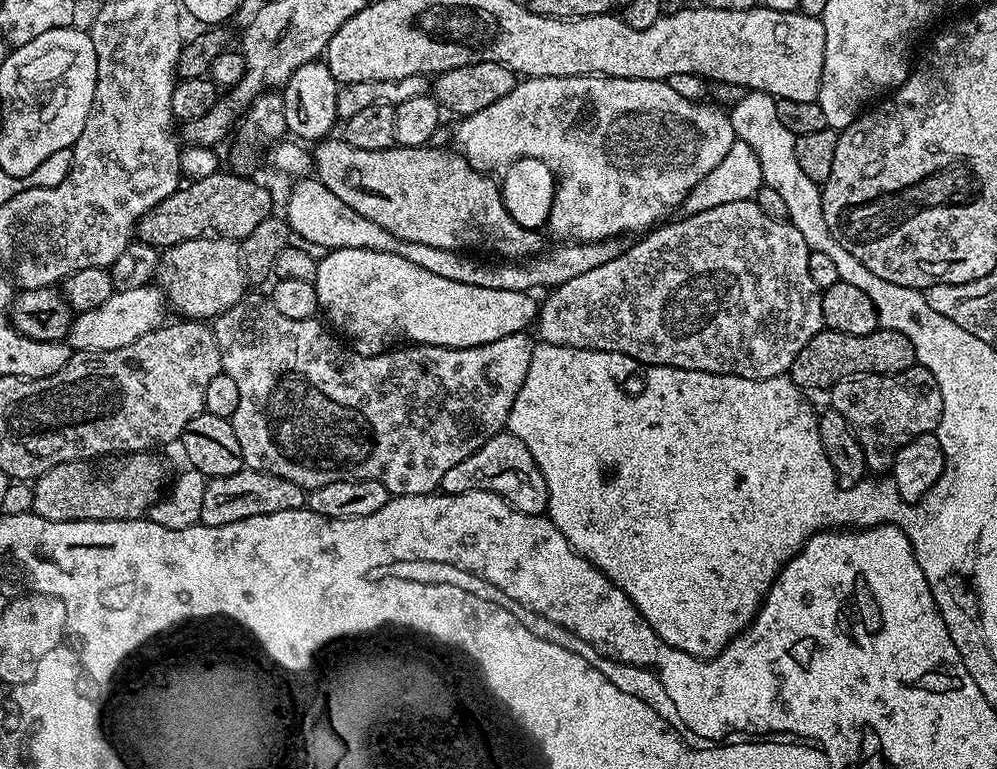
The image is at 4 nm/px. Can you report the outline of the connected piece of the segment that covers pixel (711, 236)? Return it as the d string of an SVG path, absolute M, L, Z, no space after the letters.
M755 199L729 202L726 206L714 206L714 210L702 210L702 214L684 216L679 219L661 223L647 234L641 235L637 239L640 241L629 246L618 258L614 258L614 262L606 262L606 266L594 266L594 270L586 270L586 274L578 274L578 278L570 278L570 282L558 284L551 289L545 295L548 297L542 300L538 308L539 339L546 344L626 354L634 358L640 366L657 364L671 368L702 370L714 374L730 374L755 380L785 375L791 369L794 358L798 358L798 354L806 346L806 342L810 342L810 338L814 338L814 334L818 334L824 328L820 301L822 289L814 286L814 278L810 278L808 265L810 249L806 238L802 238L802 234L798 234L796 227L789 224L787 219L768 218L759 209Z

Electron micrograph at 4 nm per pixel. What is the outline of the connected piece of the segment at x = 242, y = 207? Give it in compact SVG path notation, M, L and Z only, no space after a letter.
M212 172L209 176L194 181L193 184L185 183L177 188L174 194L170 194L170 198L158 202L154 210L150 210L140 219L139 243L150 244L157 250L163 250L172 248L175 244L197 240L203 236L217 236L237 242L244 241L261 222L266 222L266 218L273 215L272 192L268 188L263 188L256 180L247 180L249 178L247 175L228 172Z

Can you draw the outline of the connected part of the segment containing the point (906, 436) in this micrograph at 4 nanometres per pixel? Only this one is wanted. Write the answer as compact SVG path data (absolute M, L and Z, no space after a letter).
M919 366L889 376L873 372L847 376L832 385L830 395L831 411L842 414L854 430L864 451L867 471L872 474L887 473L898 450L922 434L935 433L942 418L942 390L938 390L934 374Z

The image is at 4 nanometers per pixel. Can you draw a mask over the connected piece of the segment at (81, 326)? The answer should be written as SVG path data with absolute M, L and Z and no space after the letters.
M145 286L138 290L113 291L112 296L106 298L106 302L102 302L102 306L94 306L94 310L86 310L73 319L66 343L69 348L78 352L105 352L106 350L118 350L122 346L130 346L134 338L142 338L142 334L152 332L165 323L164 308L166 312L164 293L159 287Z

